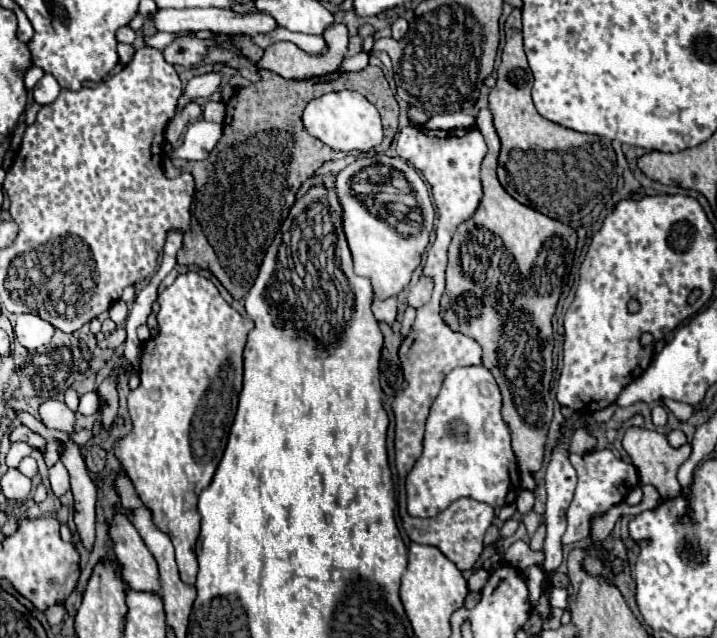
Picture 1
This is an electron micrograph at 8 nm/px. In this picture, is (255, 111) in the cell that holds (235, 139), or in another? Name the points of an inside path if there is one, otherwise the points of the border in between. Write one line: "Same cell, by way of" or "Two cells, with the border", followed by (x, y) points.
Same cell, by way of (250, 127)

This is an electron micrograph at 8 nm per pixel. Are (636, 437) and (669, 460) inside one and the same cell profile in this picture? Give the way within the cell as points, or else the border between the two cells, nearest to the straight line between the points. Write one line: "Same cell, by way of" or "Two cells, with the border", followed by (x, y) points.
Same cell, by way of (631, 445), (658, 458)

